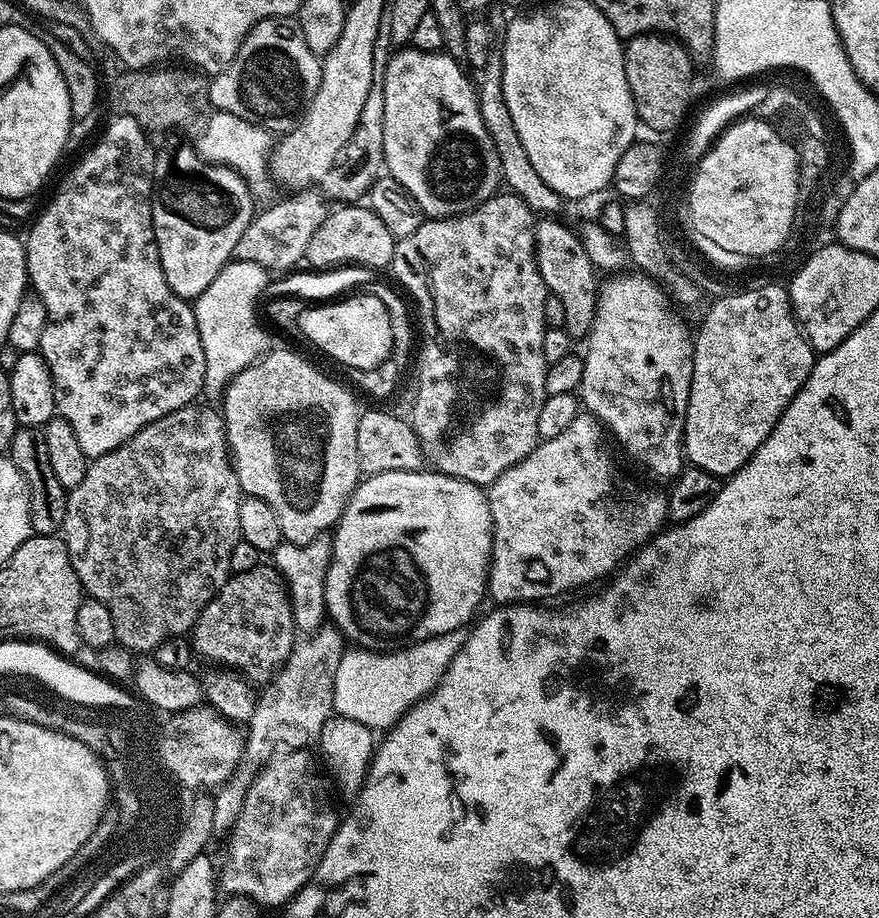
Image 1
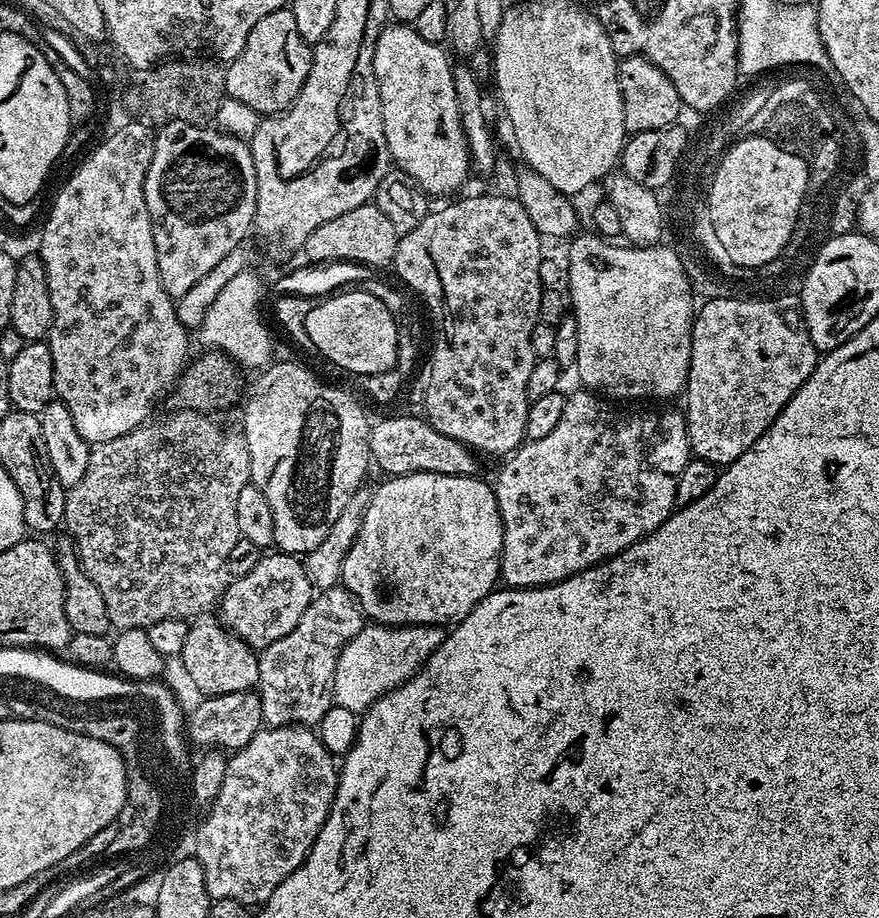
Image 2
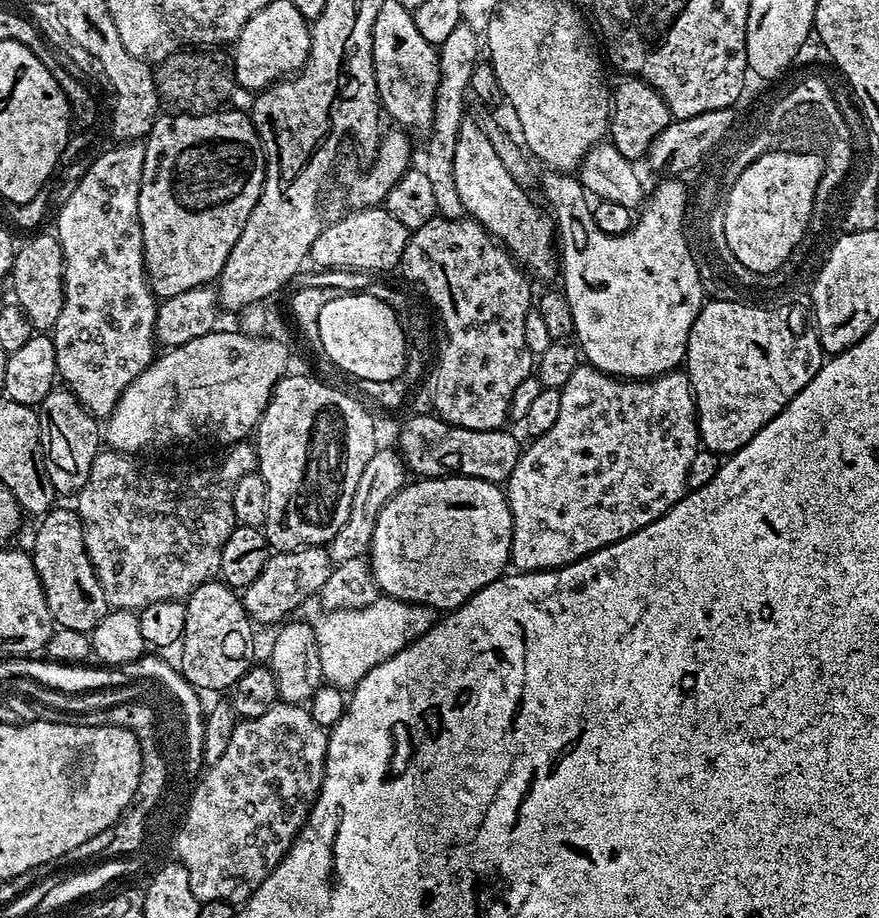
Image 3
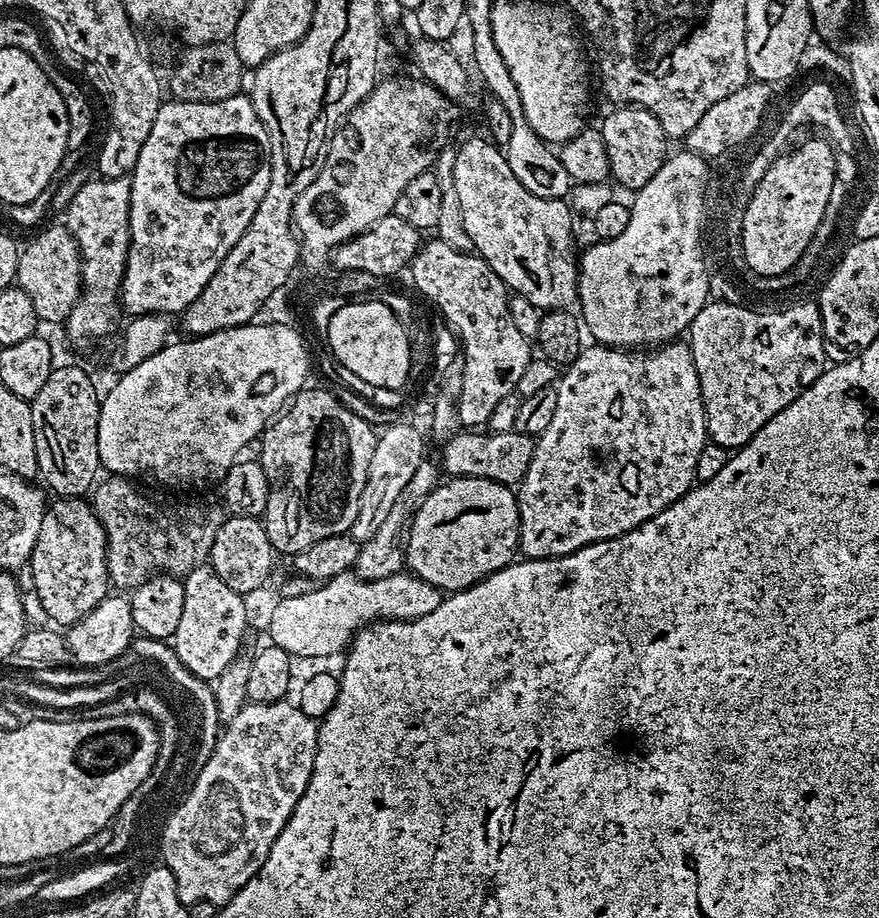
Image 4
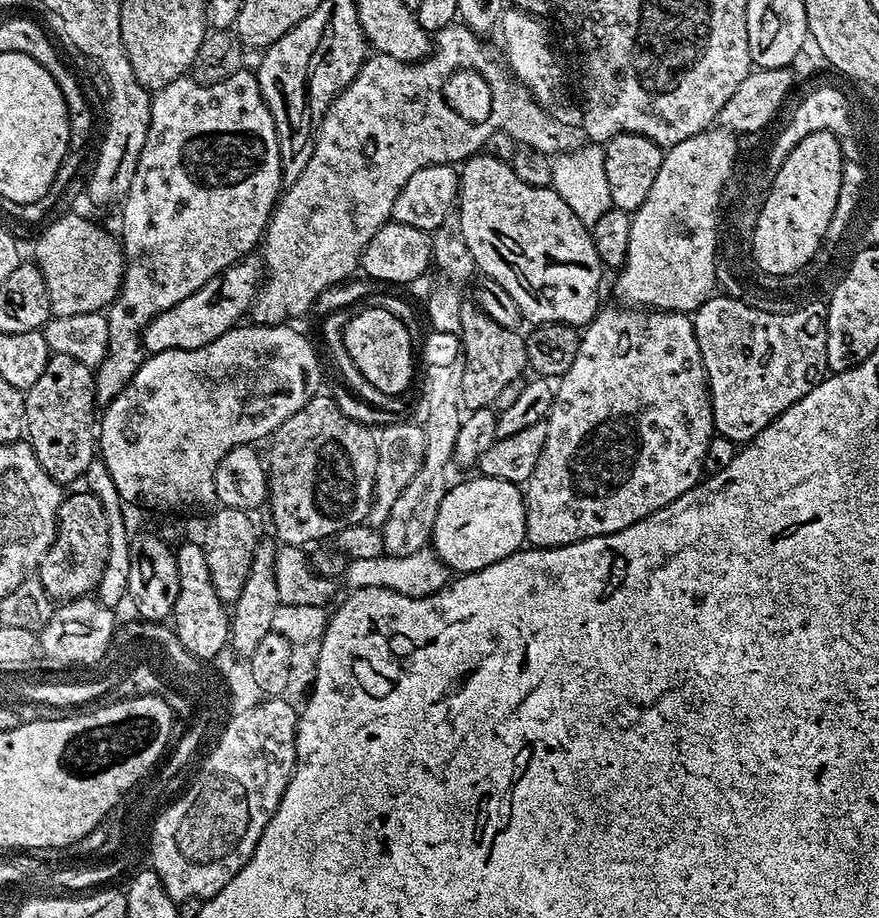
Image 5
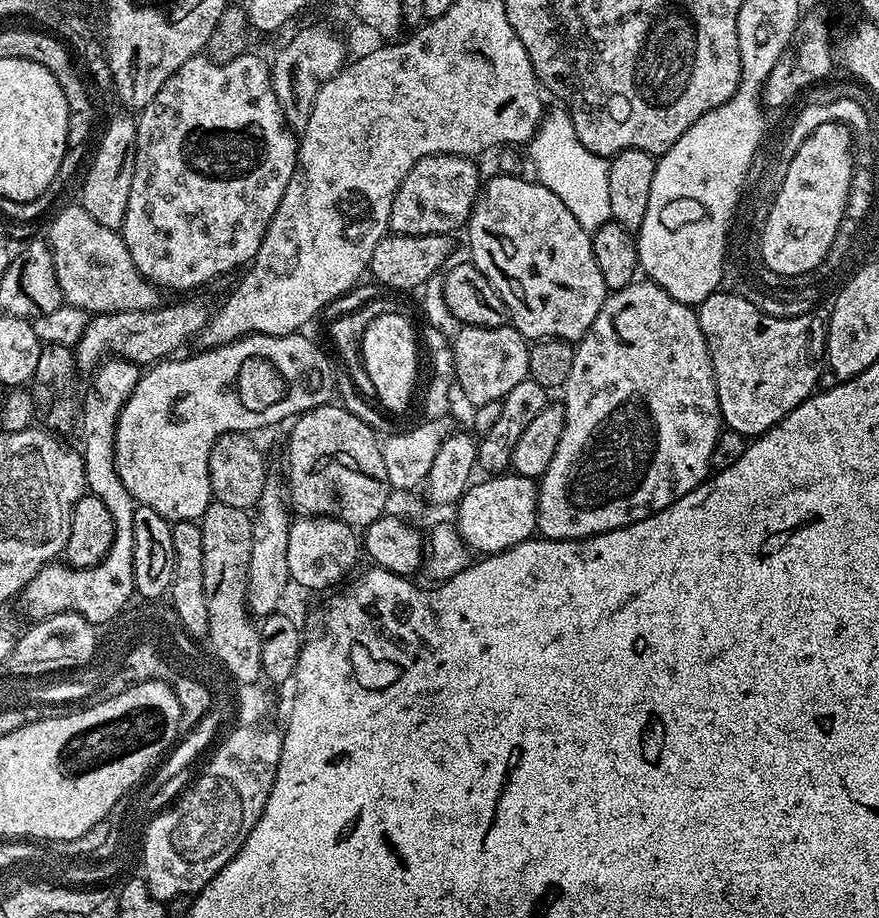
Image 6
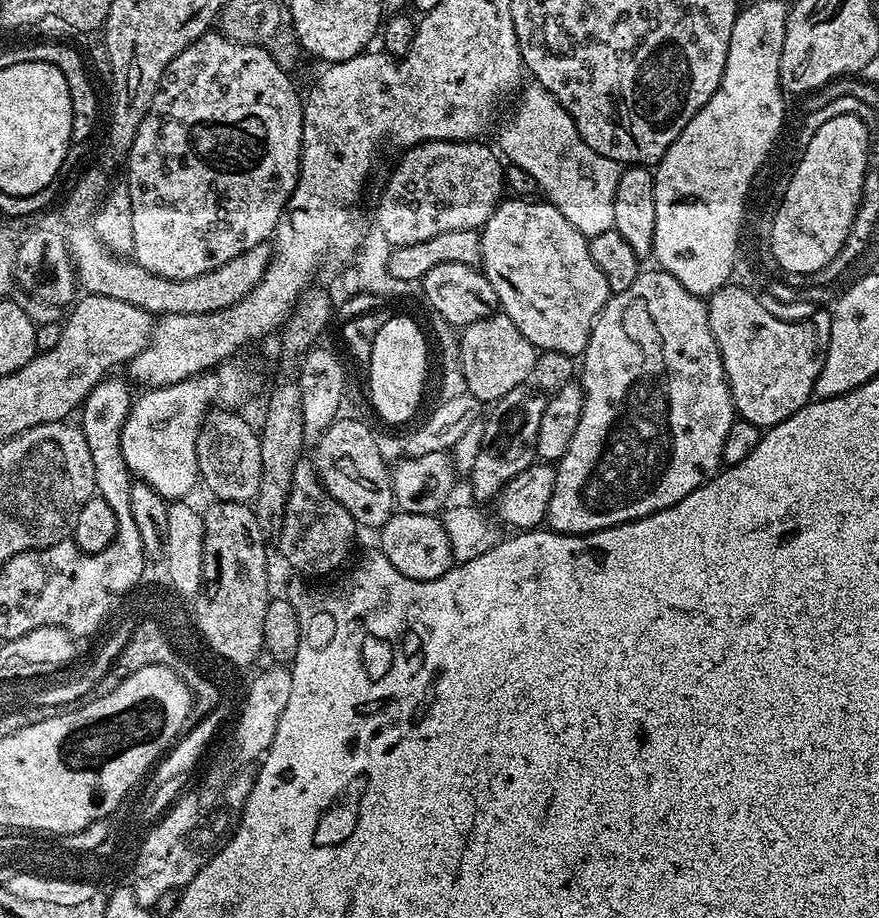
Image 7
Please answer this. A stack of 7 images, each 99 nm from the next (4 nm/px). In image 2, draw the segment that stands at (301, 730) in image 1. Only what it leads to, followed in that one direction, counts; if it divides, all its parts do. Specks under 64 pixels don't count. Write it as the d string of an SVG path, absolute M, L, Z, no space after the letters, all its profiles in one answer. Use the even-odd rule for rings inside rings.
M337 586L317 591L313 595L310 606L306 606L306 614L298 618L298 626L286 634L286 638L278 638L270 642L260 653L258 674L260 682L258 691L262 702L264 724L268 726L316 726L334 706L334 674L338 666L340 650L347 646L366 626L363 612L353 610L348 612L350 597L347 588Z

